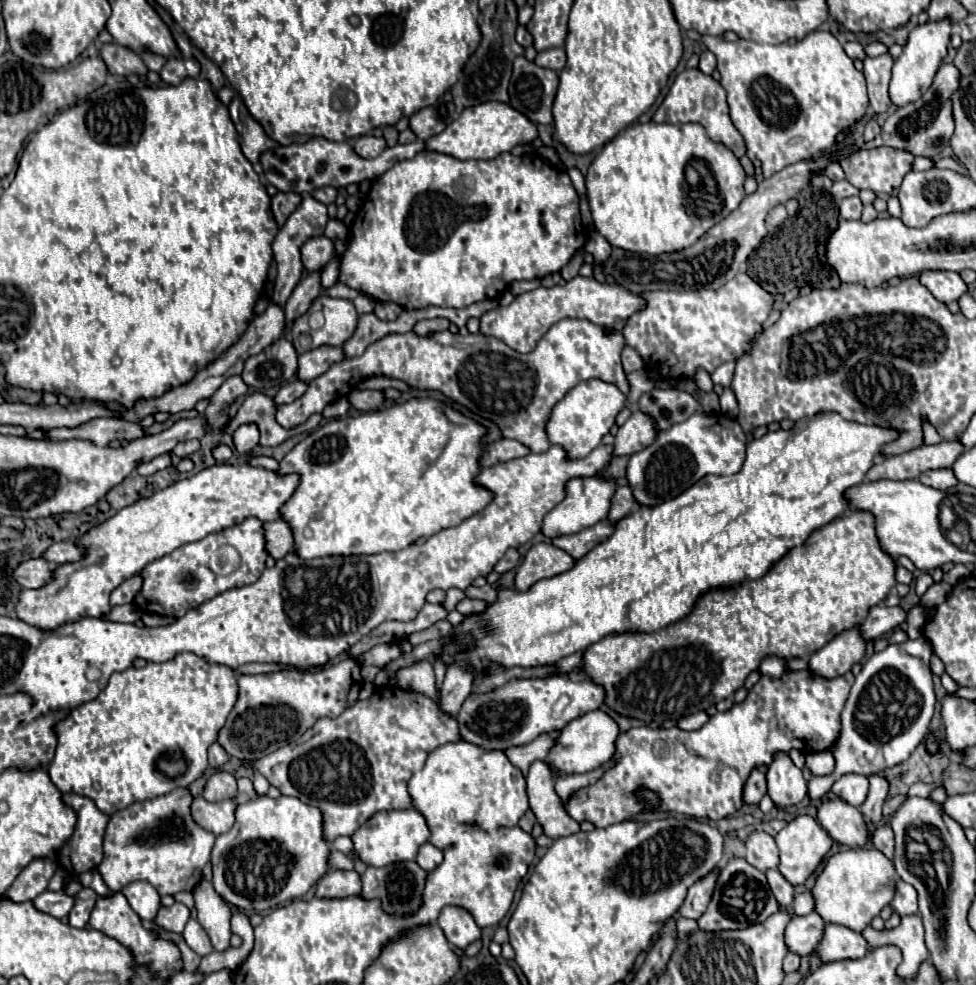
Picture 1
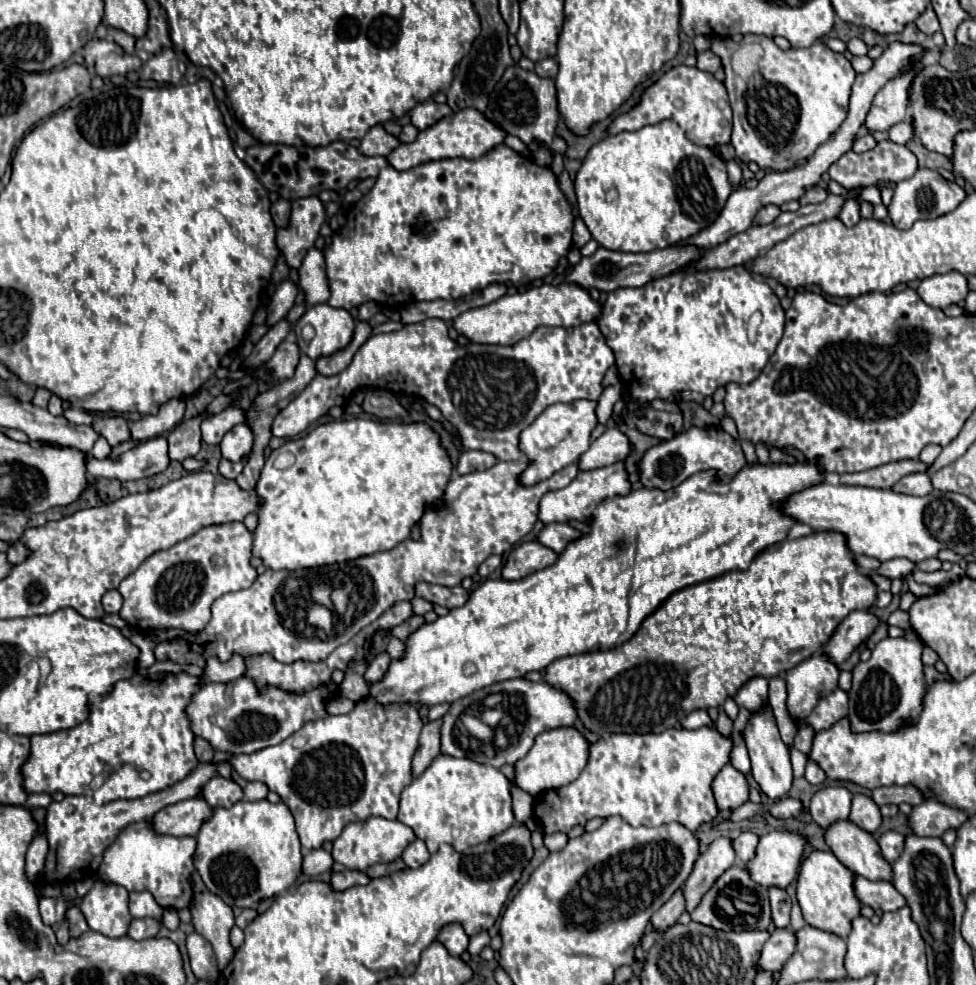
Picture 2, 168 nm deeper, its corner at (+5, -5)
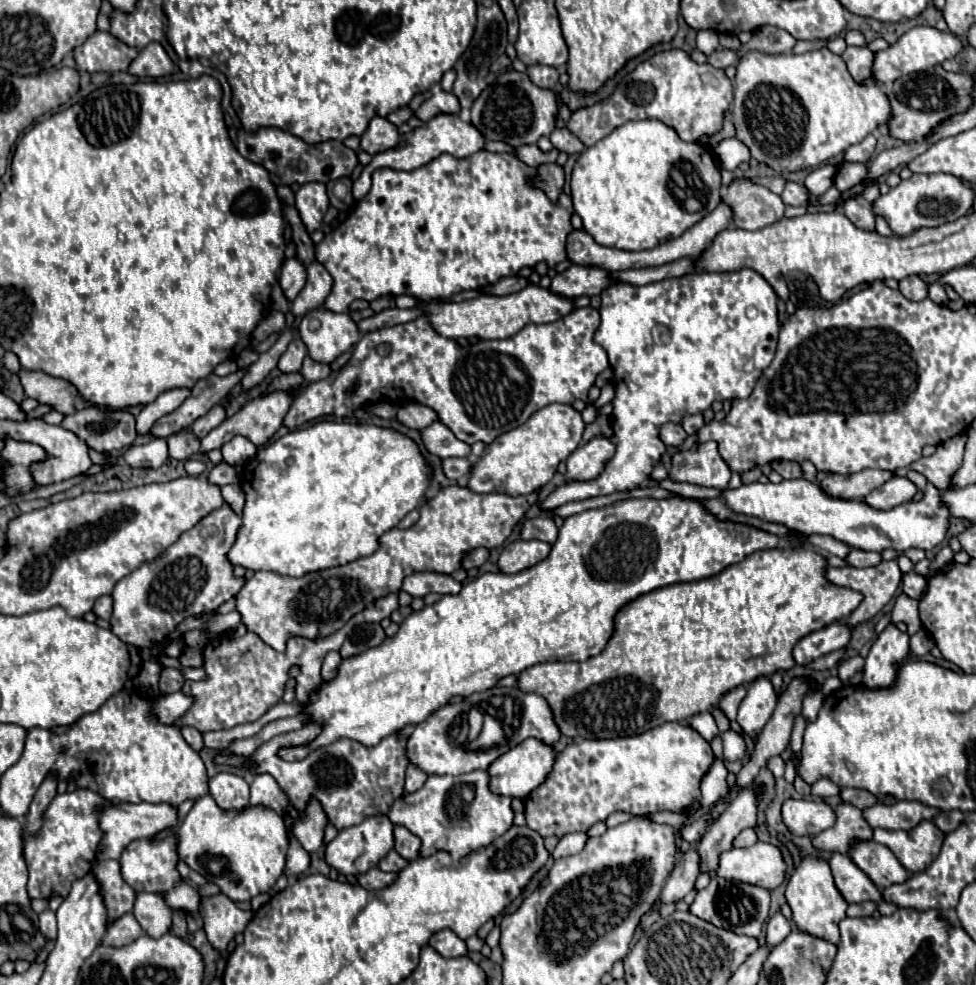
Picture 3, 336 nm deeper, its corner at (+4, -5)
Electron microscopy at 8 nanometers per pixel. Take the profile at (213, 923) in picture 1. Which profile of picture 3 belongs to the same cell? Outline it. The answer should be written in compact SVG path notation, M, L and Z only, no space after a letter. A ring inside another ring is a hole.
M217 893L201 901L201 917L209 943L221 953L223 959L227 959L229 941L237 935L237 931L245 929L253 917L253 911L241 911L229 897Z

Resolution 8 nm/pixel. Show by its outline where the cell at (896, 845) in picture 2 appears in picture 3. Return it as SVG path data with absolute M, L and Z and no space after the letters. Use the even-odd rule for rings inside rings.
M923 821L909 833L875 829L873 841L889 847L909 873L917 873L925 871L937 859L943 835L933 821Z

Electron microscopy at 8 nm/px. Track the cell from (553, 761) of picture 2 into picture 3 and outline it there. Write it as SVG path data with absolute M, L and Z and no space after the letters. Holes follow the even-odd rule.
M535 737L525 739L523 743L519 743L517 747L509 749L507 753L503 753L491 767L489 767L489 775L491 775L491 789L499 795L507 795L507 797L517 797L517 799L525 799L533 789L537 789L537 785L541 785L541 781L545 781L545 777L549 777L549 769L553 769L553 761L557 759L557 751L551 745L545 745L543 741L537 741Z

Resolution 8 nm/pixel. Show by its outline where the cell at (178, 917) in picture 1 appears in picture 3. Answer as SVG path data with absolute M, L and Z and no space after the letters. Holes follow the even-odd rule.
M133 913L123 915L121 919L117 919L115 923L109 925L107 935L103 937L103 945L111 945L111 947L123 947L133 943L137 937L141 937L145 931L141 929L141 925L135 921Z

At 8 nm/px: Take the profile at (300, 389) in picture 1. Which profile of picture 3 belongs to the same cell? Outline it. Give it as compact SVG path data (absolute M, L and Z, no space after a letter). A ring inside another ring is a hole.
M235 435L231 441L227 441L221 447L221 453L223 453L223 461L225 463L229 463L233 467L243 467L243 465L247 465L255 457L257 447L247 437Z

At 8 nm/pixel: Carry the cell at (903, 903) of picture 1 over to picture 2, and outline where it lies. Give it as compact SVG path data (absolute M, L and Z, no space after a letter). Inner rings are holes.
M854 875L854 895L862 905L882 911L896 911L906 905L904 897L896 893L896 887L890 881L870 881L860 875Z

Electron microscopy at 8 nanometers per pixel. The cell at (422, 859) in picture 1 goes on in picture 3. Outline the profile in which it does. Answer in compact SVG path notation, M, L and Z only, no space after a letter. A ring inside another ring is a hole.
M395 827L395 851L407 861L413 861L421 853L421 839L405 827Z

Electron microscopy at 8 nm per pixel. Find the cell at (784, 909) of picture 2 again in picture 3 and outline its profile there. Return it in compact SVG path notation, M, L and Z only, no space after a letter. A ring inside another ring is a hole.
M777 911L777 913L769 919L769 923L767 923L767 945L769 945L769 947L779 945L789 933L791 933L789 921Z

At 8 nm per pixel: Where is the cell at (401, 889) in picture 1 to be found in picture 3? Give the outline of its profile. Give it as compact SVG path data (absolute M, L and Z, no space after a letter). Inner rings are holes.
M389 851L389 855L387 855L385 859L381 859L379 869L381 869L381 871L395 873L395 871L399 871L399 869L401 869L401 867L405 867L405 865L407 865L407 861L405 861L405 859L401 859L397 851Z

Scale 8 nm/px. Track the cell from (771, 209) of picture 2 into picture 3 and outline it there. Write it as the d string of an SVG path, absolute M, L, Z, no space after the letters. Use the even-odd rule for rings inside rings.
M747 179L733 181L723 197L735 215L735 227L755 231L763 229L784 217L785 204L781 197L763 185L749 183Z

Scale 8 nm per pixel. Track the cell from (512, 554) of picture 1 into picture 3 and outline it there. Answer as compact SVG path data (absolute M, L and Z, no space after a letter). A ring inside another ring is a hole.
M479 547L479 549L471 551L471 553L463 559L463 569L473 569L473 567L479 569L487 559L489 559L489 551L483 549L483 547Z

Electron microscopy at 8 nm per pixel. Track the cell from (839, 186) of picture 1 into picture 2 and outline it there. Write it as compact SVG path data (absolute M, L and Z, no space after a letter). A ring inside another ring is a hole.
M814 185L798 201L800 201L800 205L808 205L808 203L820 203L820 201L824 201L824 197L828 197L828 193L820 185Z

